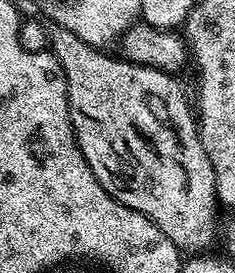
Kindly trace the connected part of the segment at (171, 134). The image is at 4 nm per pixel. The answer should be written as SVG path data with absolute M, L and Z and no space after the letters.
M63 28L50 32L49 49L64 71L73 132L97 183L120 204L147 217L178 250L185 249L187 253L208 250L219 227L214 169L203 153L192 104L190 100L188 103L177 77L157 67L143 66L117 55L111 57Z

